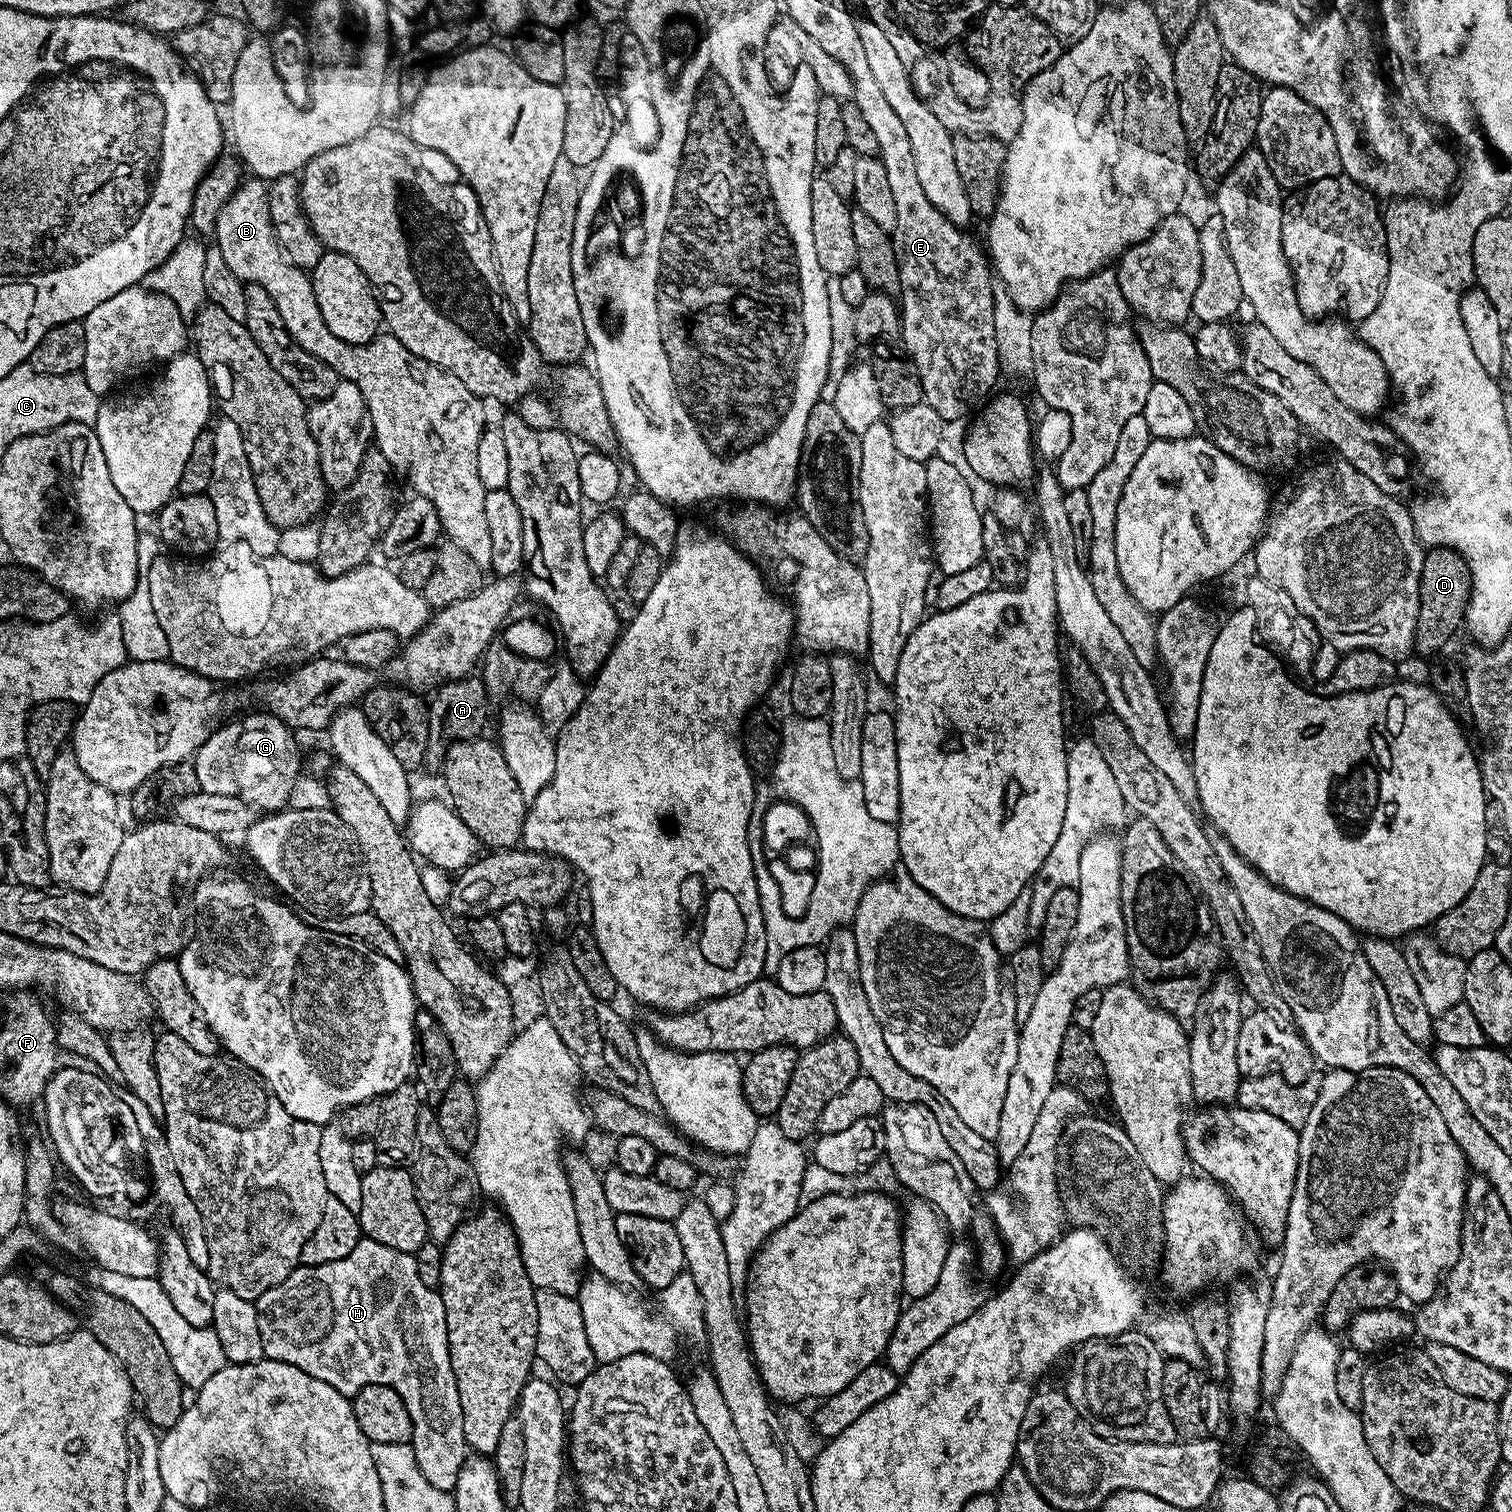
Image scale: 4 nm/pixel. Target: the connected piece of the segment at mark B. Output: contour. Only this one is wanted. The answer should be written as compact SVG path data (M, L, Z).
M248 178L241 182L236 192L222 206L217 216L214 233L215 247L222 250L222 258L226 258L226 266L234 270L234 274L245 286L257 284L274 298L274 306L278 306L278 314L282 314L282 322L298 342L306 354L314 354L330 370L340 375L341 381L358 386L362 390L362 398L368 407L368 416L372 420L372 434L375 451L381 452L393 469L401 468L412 483L411 491L418 496L430 498L434 502L434 510L438 510L438 518L443 535L451 543L462 546L462 550L479 564L482 570L491 567L491 537L486 519L486 492L482 478L478 475L478 441L487 425L485 401L472 391L462 386L454 374L445 368L434 366L418 354L410 354L398 338L391 334L378 334L368 344L351 344L338 334L330 334L330 326L326 326L326 318L322 318L322 310L318 310L318 298L314 298L314 286L311 275L299 268L284 255L278 238L274 234L274 226L270 218L270 202L268 201L268 184L259 178Z

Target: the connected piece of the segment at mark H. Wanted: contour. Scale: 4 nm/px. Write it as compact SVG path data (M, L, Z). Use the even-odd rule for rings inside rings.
M362 1238L354 1246L354 1250L350 1250L350 1254L346 1254L346 1258L342 1258L338 1262L296 1267L281 1284L266 1290L266 1294L262 1294L254 1303L258 1314L258 1334L262 1334L262 1350L267 1359L286 1362L290 1366L298 1366L298 1370L302 1370L306 1374L334 1386L334 1390L338 1390L338 1394L347 1397L361 1392L367 1384L385 1384L394 1390L398 1390L402 1402L406 1402L406 1410L410 1410L410 1418L412 1419L410 1445L414 1452L414 1458L417 1459L417 1468L421 1470L423 1477L432 1486L446 1492L453 1491L459 1471L462 1470L470 1449L465 1444L464 1435L462 1434L462 1406L458 1398L458 1386L456 1385L454 1370L448 1353L448 1331L446 1330L444 1303L437 1289L426 1287L425 1283L418 1278L413 1253L399 1252L390 1246L382 1246L382 1242Z

